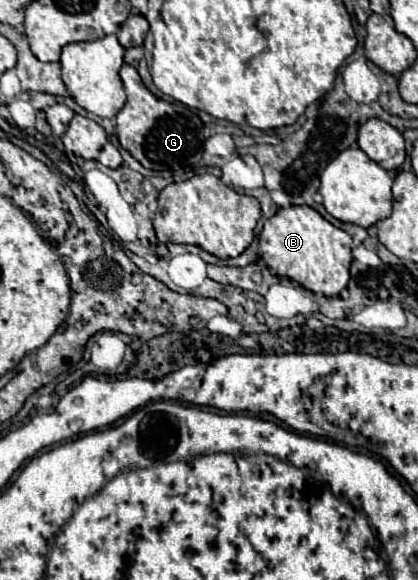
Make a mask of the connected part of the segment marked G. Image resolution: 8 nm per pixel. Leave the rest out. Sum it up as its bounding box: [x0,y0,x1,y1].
[116,64,204,180]

